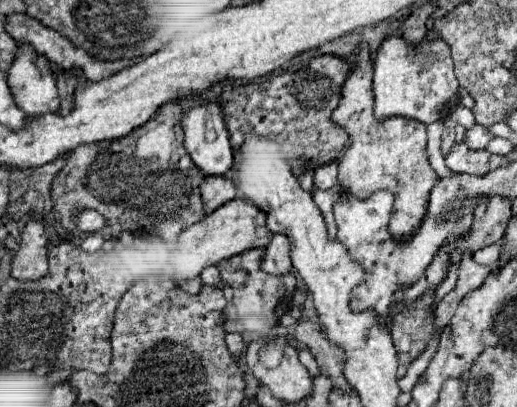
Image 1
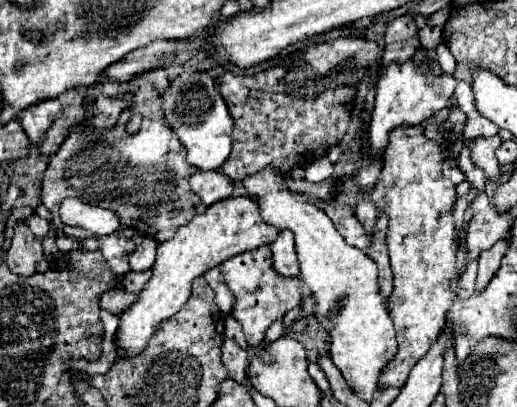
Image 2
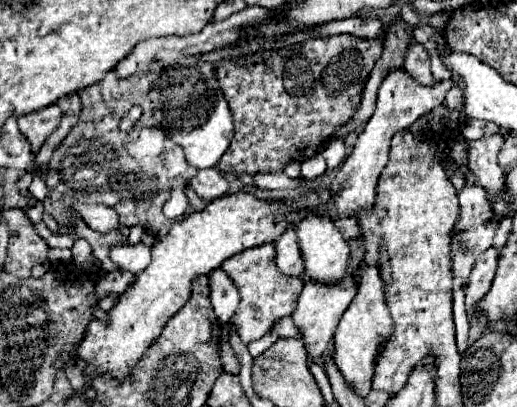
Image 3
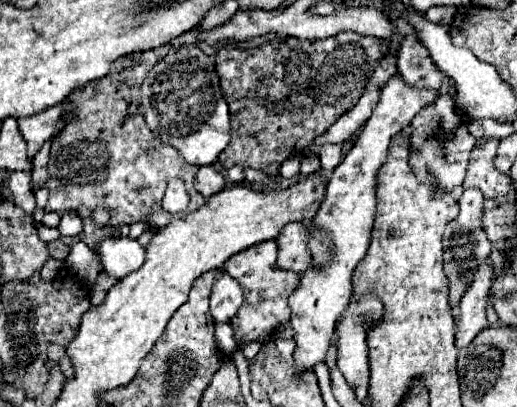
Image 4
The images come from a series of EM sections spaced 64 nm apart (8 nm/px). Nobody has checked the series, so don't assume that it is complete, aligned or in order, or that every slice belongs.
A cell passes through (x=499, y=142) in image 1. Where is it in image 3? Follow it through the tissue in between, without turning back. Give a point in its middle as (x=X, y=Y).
(x=512, y=152)

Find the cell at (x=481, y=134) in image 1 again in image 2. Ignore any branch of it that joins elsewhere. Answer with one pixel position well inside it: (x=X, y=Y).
(x=483, y=151)

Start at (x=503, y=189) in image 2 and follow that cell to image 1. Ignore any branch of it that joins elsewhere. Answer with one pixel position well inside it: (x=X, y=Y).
(x=491, y=228)

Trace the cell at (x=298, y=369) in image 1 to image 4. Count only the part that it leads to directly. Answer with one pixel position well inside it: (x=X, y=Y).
(x=272, y=374)

